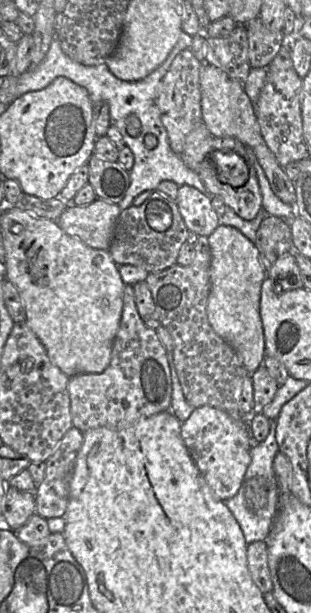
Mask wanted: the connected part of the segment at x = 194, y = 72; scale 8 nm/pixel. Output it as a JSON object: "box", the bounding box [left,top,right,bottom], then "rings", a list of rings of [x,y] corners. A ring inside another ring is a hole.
{"box":[156,49,203,155],"rings":[[[190,49],[182,50],[176,55],[158,86],[156,104],[167,131],[170,147],[178,155],[184,150],[187,135],[203,123],[200,90],[202,65],[203,62],[196,59]]]}

